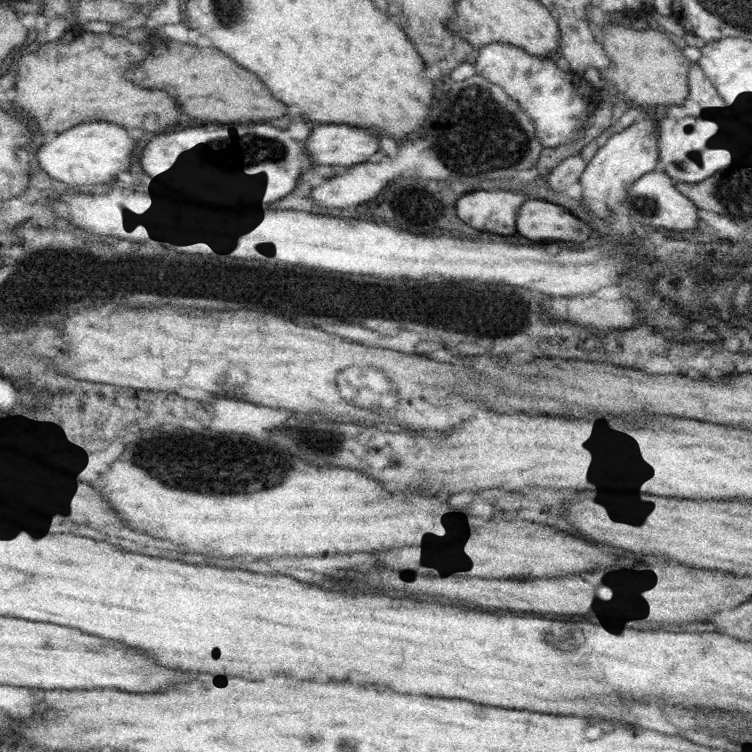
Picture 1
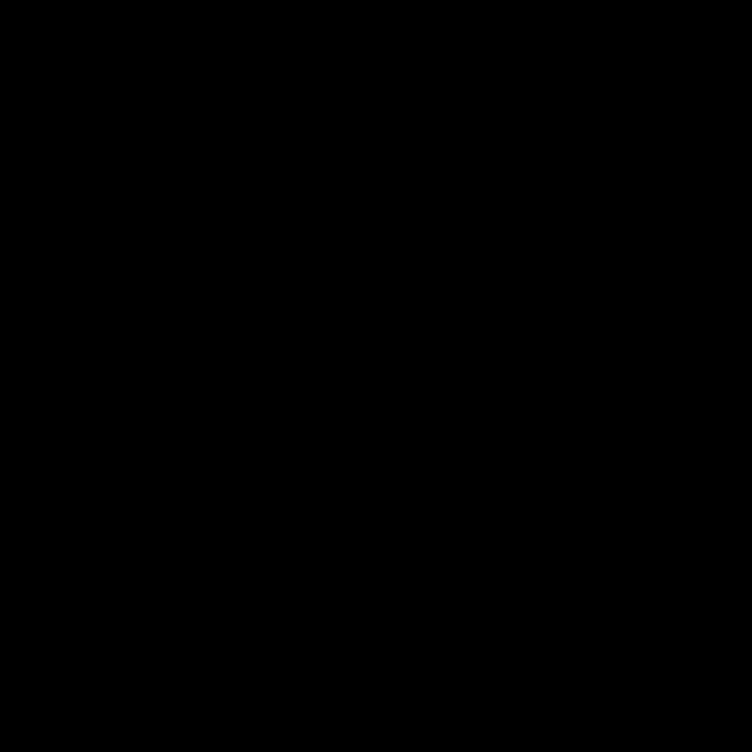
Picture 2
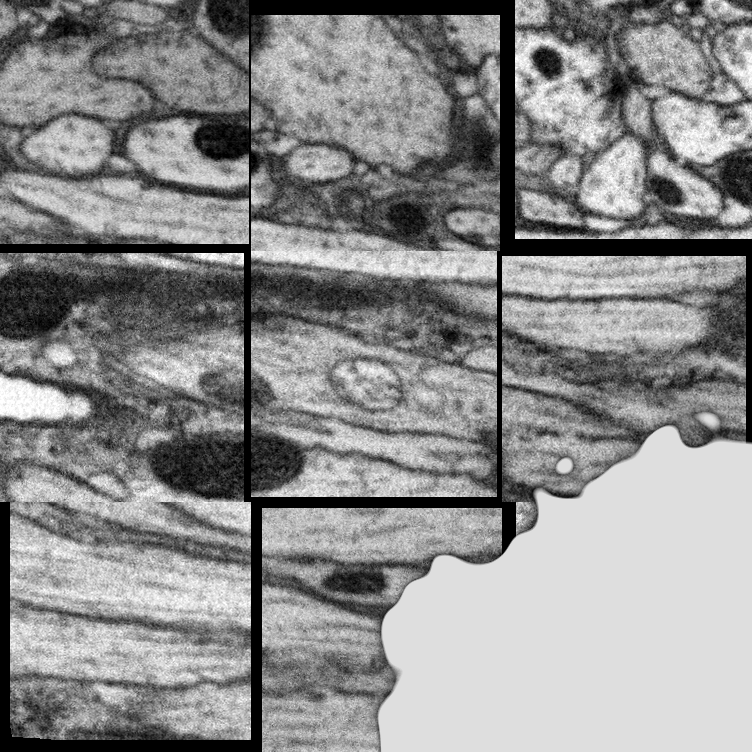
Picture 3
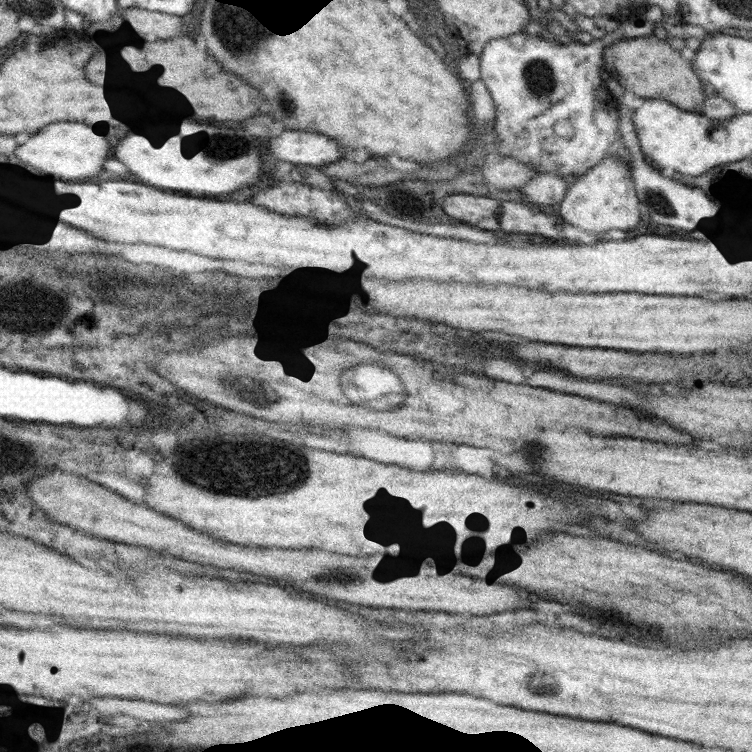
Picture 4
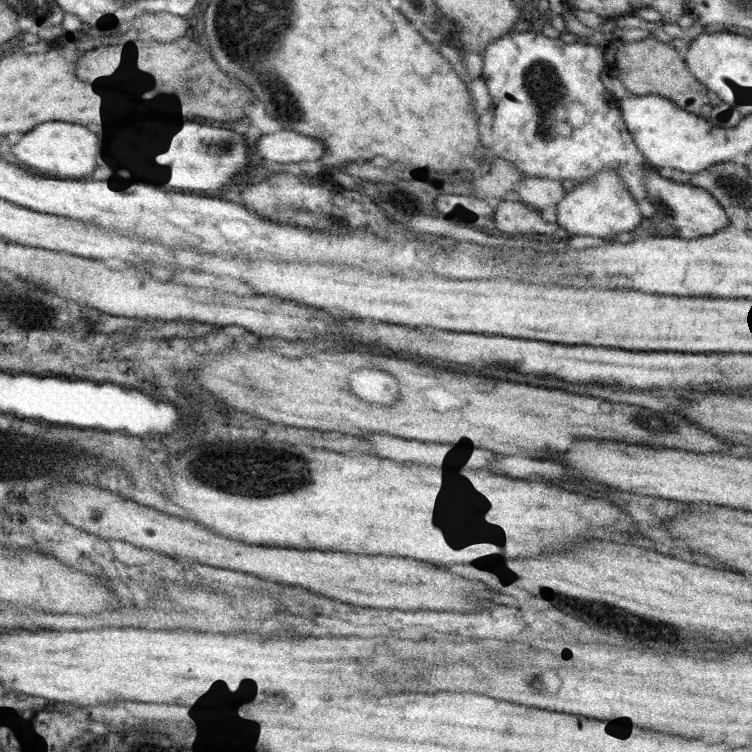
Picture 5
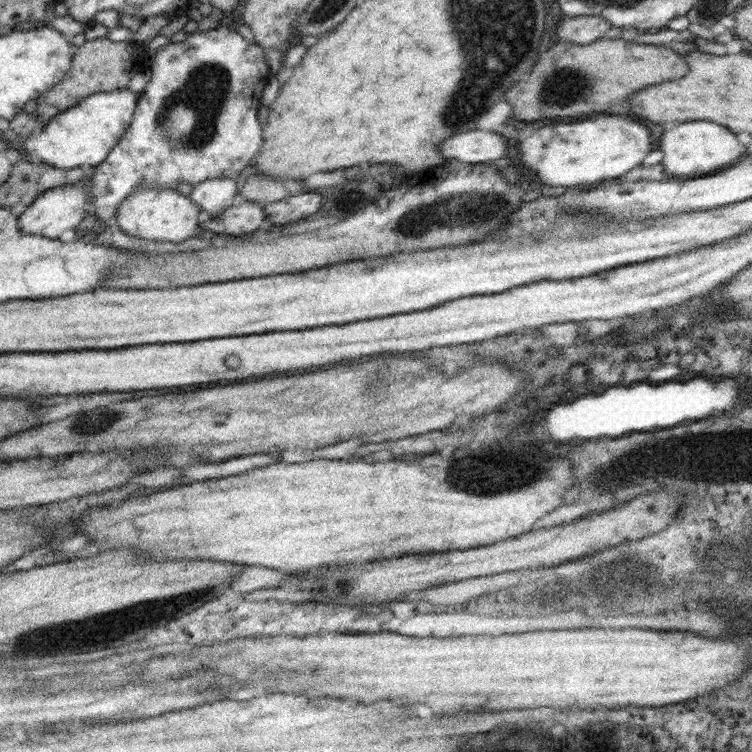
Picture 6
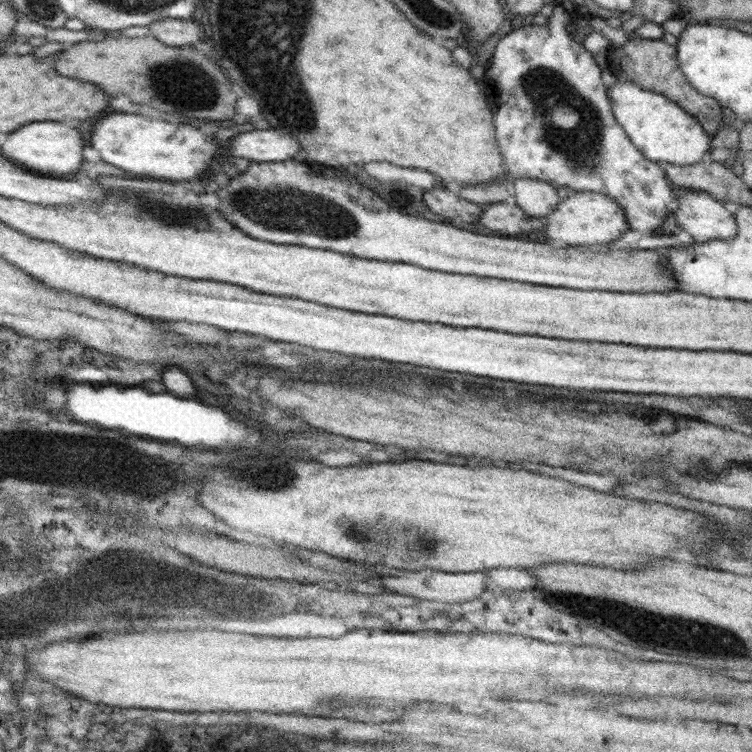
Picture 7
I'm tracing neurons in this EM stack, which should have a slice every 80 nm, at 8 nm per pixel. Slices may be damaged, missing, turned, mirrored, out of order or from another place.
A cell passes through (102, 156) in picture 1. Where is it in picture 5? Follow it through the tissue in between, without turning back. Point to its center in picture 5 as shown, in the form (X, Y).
(55, 150)

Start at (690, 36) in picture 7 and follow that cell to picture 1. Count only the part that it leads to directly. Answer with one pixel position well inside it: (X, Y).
(750, 76)

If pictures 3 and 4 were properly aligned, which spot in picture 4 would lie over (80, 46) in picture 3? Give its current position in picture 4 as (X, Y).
(83, 53)

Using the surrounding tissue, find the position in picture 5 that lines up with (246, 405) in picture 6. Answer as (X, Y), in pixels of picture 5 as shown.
(505, 405)

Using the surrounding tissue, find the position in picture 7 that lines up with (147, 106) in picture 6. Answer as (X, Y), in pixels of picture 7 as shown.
(604, 106)

